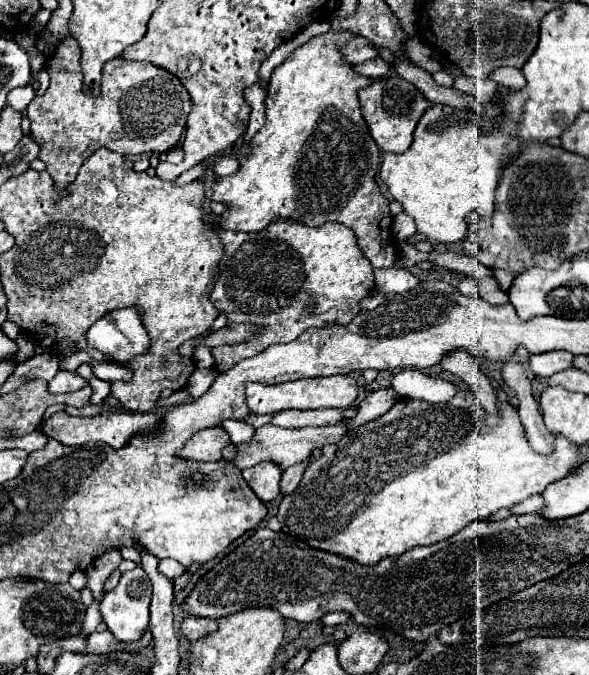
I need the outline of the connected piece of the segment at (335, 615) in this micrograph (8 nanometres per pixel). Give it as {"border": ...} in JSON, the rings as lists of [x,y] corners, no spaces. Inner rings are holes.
{"border":[[[329,612],[329,614],[325,614],[325,616],[321,618],[321,622],[327,624],[327,626],[341,626],[341,624],[345,624],[349,618],[351,618],[351,616],[349,616],[347,612]]]}

